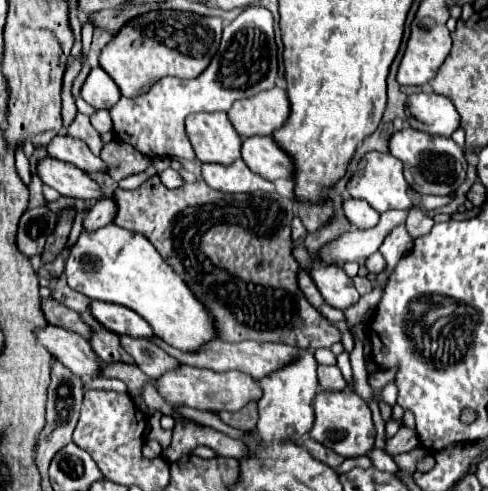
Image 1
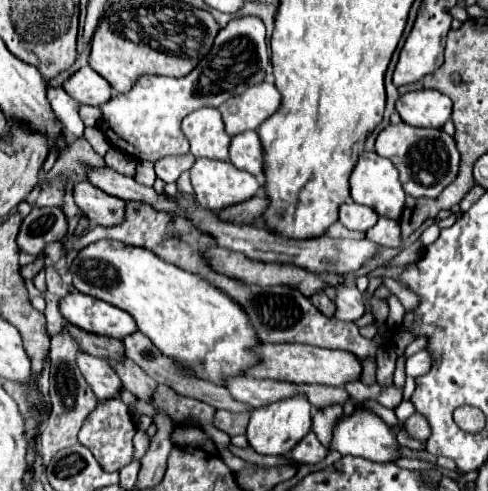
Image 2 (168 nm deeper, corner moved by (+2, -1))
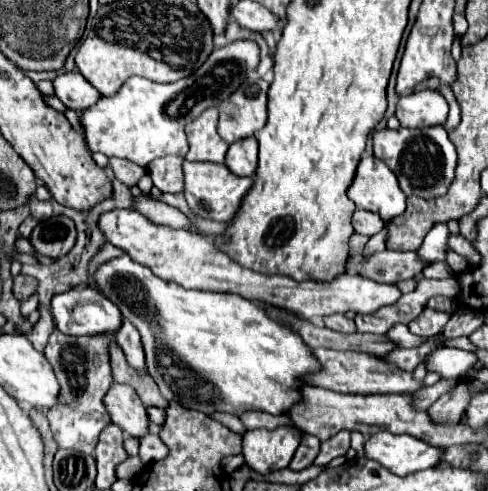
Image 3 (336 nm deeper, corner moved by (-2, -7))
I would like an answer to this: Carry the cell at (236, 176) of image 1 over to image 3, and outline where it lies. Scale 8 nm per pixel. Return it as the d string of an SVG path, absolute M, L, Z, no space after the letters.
M184 161L184 195L192 211L200 217L214 219L214 221L230 221L236 217L242 199L248 195L248 191L254 185L252 177L236 177L226 165L218 163L192 163Z

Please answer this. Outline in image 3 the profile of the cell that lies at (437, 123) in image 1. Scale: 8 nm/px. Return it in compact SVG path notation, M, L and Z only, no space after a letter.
M424 89L402 95L396 107L396 117L402 127L434 127L448 119L448 101L440 91Z

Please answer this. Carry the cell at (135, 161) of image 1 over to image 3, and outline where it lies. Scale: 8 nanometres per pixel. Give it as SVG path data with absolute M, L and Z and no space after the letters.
M110 157L110 167L116 175L118 181L122 181L124 185L138 185L140 177L146 175L146 169L132 163L132 161L126 161L126 159L118 159L118 157Z

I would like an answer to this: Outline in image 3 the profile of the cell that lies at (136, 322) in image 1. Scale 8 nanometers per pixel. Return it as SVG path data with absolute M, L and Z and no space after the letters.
M70 289L68 293L58 293L52 299L52 317L56 323L56 329L60 329L64 335L102 335L102 333L112 333L116 335L118 329L122 327L122 315L120 309L106 299L104 295L100 295L100 291L96 289Z

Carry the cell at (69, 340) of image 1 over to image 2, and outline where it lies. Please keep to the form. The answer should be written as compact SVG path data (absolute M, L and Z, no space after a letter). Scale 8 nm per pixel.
M80 353L78 367L84 379L88 381L88 385L92 387L94 395L98 397L98 401L108 401L112 397L118 397L120 391L124 389L118 373L110 367L106 359L98 359L98 357L90 357L88 353Z

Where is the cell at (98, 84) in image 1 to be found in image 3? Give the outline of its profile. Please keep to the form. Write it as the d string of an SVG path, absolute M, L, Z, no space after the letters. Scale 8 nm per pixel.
M78 71L58 75L54 79L54 91L56 91L56 97L66 107L76 109L76 111L84 111L92 107L102 97L100 91L96 91L96 87L92 87L88 79L84 79L84 75Z

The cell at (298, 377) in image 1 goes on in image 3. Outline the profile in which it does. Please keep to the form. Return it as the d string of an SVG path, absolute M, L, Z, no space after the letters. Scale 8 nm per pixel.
M282 425L272 431L252 429L244 433L242 453L246 463L256 473L272 473L276 469L288 467L298 445L302 441L302 431L292 425Z

